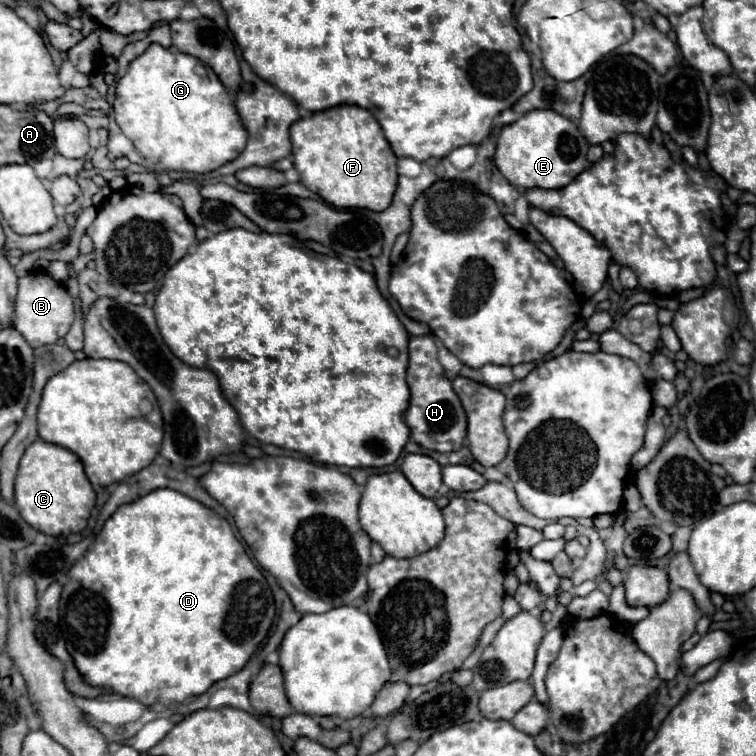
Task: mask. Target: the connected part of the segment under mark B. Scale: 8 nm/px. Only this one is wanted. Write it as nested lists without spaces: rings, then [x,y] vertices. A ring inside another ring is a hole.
[[[36,270],[18,280],[18,294],[14,306],[14,328],[24,336],[32,348],[46,344],[56,344],[58,338],[64,338],[74,322],[72,296],[66,292],[64,284],[56,282],[48,272]]]

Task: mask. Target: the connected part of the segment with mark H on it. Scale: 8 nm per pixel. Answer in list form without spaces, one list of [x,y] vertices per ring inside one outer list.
[[[416,336],[410,340],[410,364],[408,364],[410,408],[404,412],[404,422],[410,428],[414,442],[426,450],[454,452],[464,446],[466,440],[466,412],[456,396],[452,382],[446,378],[444,368],[438,362],[438,346],[432,336]]]

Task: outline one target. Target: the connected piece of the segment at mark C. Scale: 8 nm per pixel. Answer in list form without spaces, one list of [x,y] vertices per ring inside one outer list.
[[[36,440],[20,460],[14,504],[20,516],[38,532],[48,536],[70,536],[86,528],[96,496],[76,454],[62,446]]]

